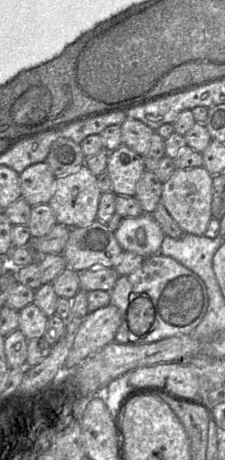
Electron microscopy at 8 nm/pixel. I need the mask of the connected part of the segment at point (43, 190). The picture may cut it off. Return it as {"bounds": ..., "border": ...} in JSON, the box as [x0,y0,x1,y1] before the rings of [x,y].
{"bounds":[19,162,56,207],"border":[[[45,162],[27,167],[19,174],[21,198],[31,207],[48,204],[55,190],[56,177]]]}

